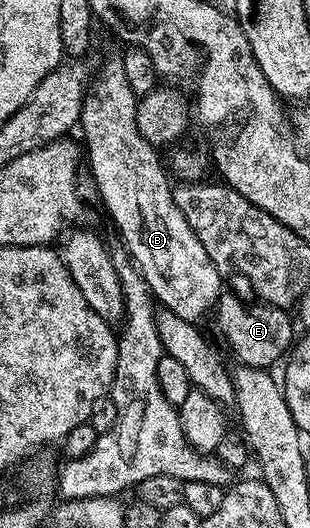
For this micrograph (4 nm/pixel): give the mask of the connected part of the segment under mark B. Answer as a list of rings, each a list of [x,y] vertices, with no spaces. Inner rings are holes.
[[[114,57],[101,72],[96,72],[85,93],[85,104],[81,110],[80,130],[85,130],[87,148],[87,167],[93,170],[93,179],[101,199],[121,234],[124,250],[129,252],[130,259],[137,264],[143,273],[147,285],[153,291],[153,298],[164,310],[175,313],[190,321],[201,321],[205,314],[216,308],[223,294],[223,276],[219,269],[207,257],[207,249],[203,249],[203,241],[195,237],[195,229],[187,225],[187,217],[179,213],[179,205],[173,200],[173,187],[165,176],[165,167],[161,164],[158,148],[152,147],[139,133],[139,125],[135,121],[137,100],[139,96],[127,85],[127,73],[123,73],[120,58]]]

